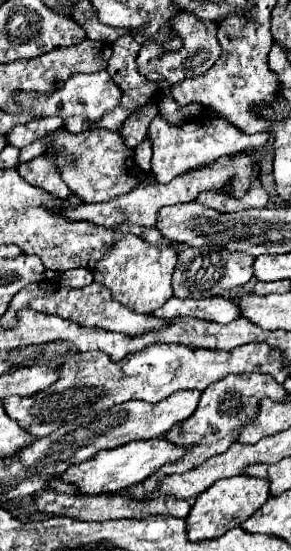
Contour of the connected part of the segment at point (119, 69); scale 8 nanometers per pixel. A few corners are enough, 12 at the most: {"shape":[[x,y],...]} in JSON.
{"shape":[[119,36],[107,72],[123,90],[119,108],[93,128],[119,132],[135,110],[159,104],[159,86],[137,72],[139,44]]}

